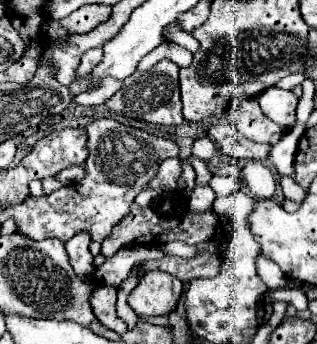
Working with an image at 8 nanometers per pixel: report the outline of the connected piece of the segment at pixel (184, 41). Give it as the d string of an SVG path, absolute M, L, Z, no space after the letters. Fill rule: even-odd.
M174 22L168 24L165 29L169 32L170 40L183 48L189 50L191 53L198 51L200 44L199 42L191 35L185 32L182 32L179 24Z

